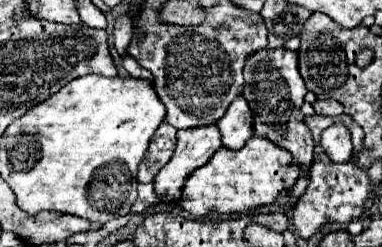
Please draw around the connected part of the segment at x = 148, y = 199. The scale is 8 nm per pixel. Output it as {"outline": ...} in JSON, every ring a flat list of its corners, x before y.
{"outline":[[139,185,137,187,139,191,137,191,137,201,135,201,135,205,133,205,133,215,135,213,141,213,141,211,145,211,145,209,149,209,149,207,153,207,153,205,157,205,159,201,157,201,157,197,155,197,155,193,153,193,153,187,151,185]]}

